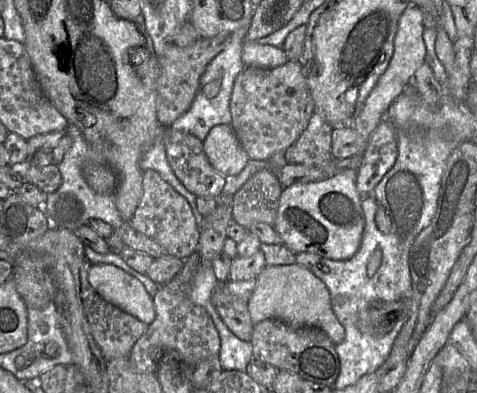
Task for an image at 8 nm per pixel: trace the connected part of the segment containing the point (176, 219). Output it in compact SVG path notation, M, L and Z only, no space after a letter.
M155 170L143 171L142 197L128 223L136 231L160 244L170 256L185 260L197 250L200 227L189 202Z

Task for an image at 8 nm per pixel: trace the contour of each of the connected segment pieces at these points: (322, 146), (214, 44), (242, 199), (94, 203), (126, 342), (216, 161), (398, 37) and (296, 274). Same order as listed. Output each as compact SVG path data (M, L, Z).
M314 111L301 137L284 154L287 163L321 167L333 160L331 132L333 127Z
M219 34L212 38L201 38L187 47L179 47L173 44L161 56L157 56L159 63L159 75L156 81L157 117L163 127L169 128L177 118L190 108L199 91L200 78L207 65L230 42L230 34Z
M273 168L258 171L231 198L234 221L246 229L258 222L272 226L282 190Z
M68 124L66 135L72 138L72 145L57 165L62 176L62 183L56 191L46 195L43 204L45 215L56 228L75 230L82 225L88 225L92 219L103 220L114 229L118 228L124 221L116 207L115 195L96 193L89 187L82 174L82 166L85 162L105 164L104 157L84 139L77 127Z
M86 259L80 267L81 298L93 338L109 362L115 358L128 357L133 345L148 330L149 325L121 308L106 301L90 284L88 273L91 263Z
M229 124L214 126L203 145L210 164L225 177L238 175L250 160Z
M410 4L402 13L398 29L394 39L394 53L386 71L379 78L375 88L368 96L363 109L355 119L353 129L363 138L369 139L385 116L387 108L405 90L406 85L412 79L419 67L426 62L426 47L423 40L424 14L422 10Z
M297 263L266 265L257 277L255 290L248 300L248 310L254 325L265 319L275 318L294 329L316 327L335 344L340 344L345 337L344 327L332 309L326 285L312 271Z

